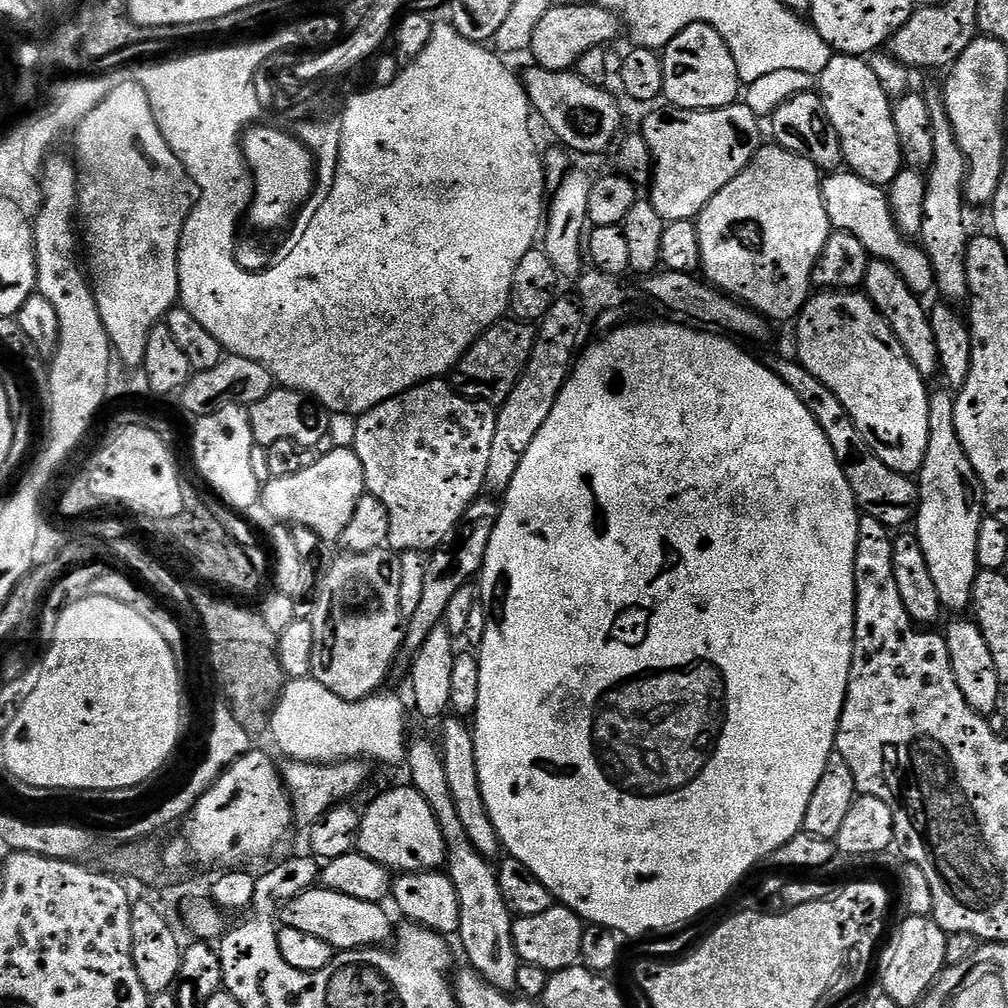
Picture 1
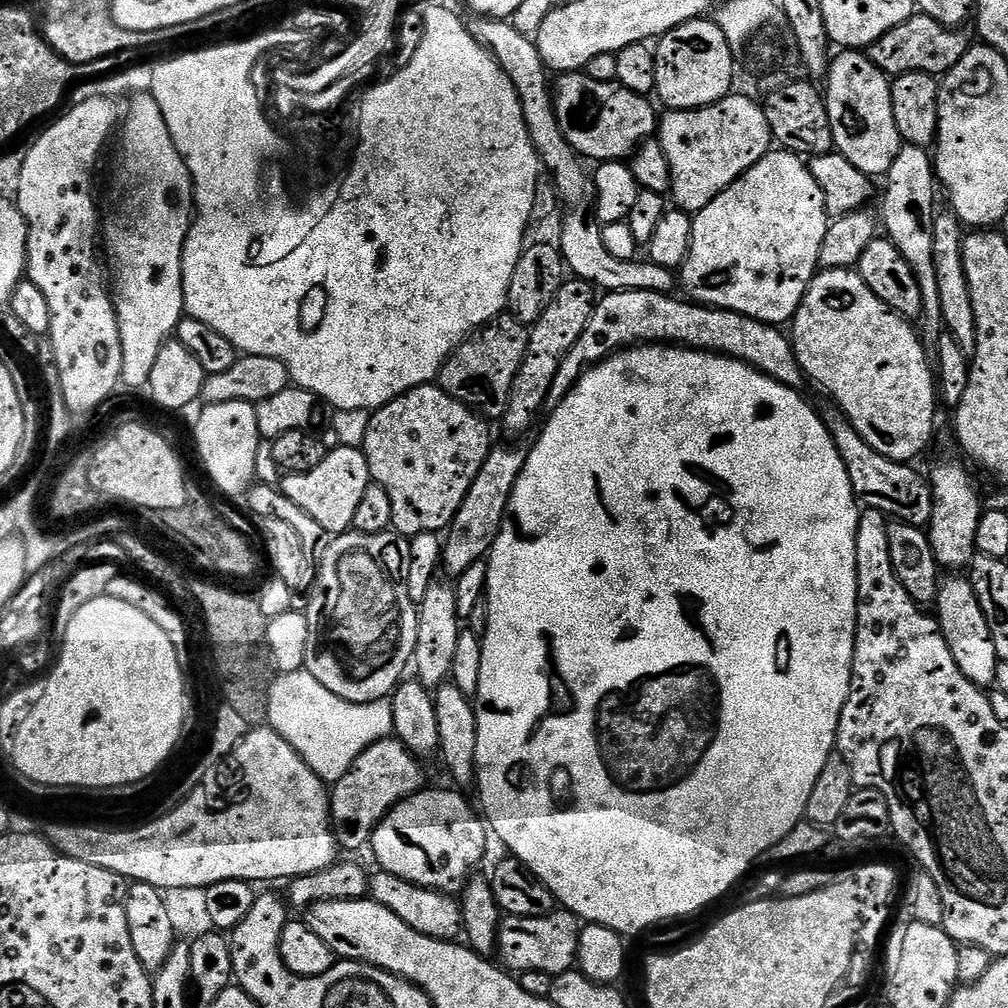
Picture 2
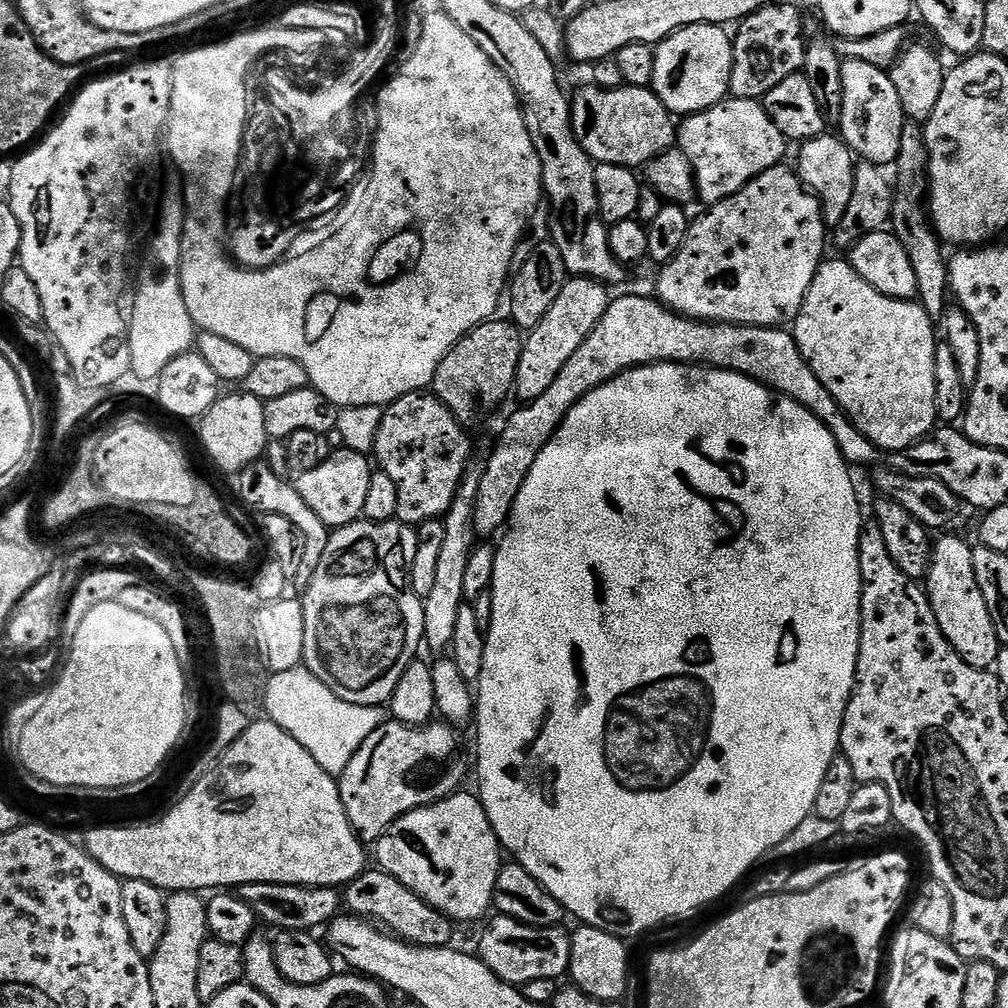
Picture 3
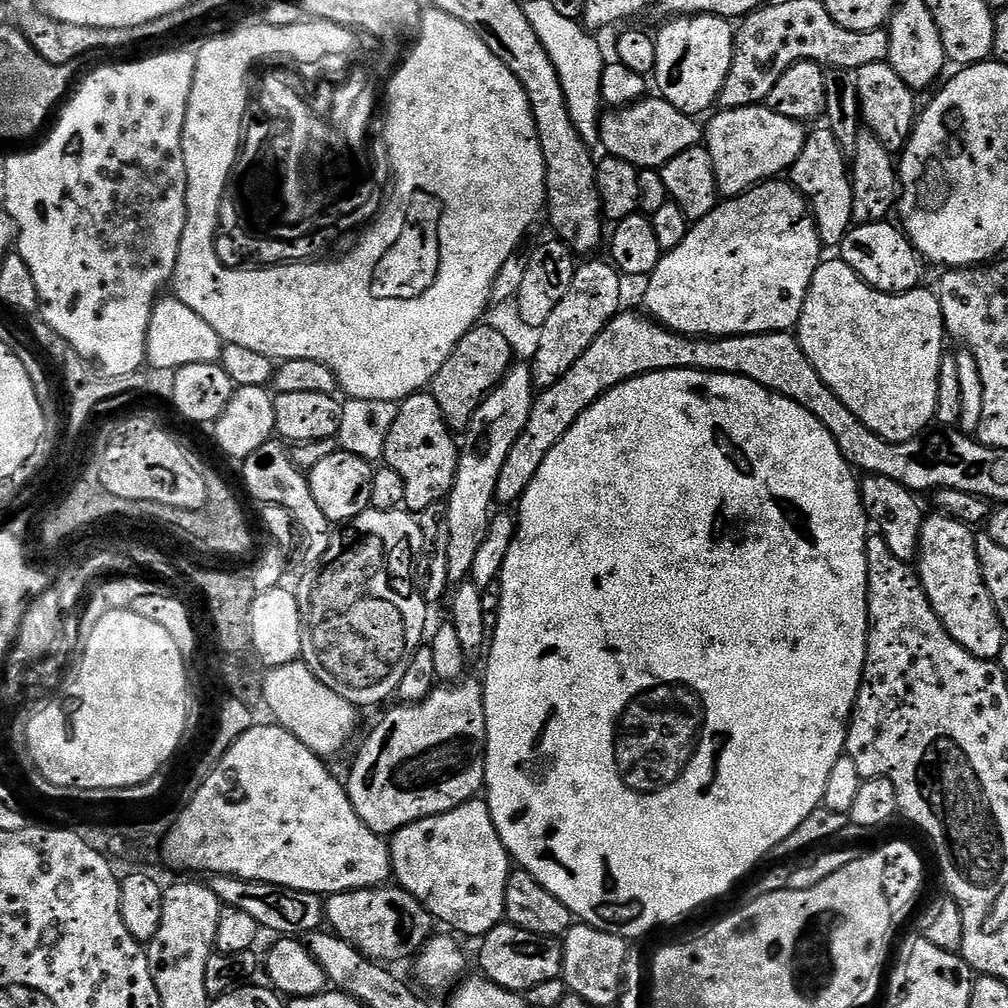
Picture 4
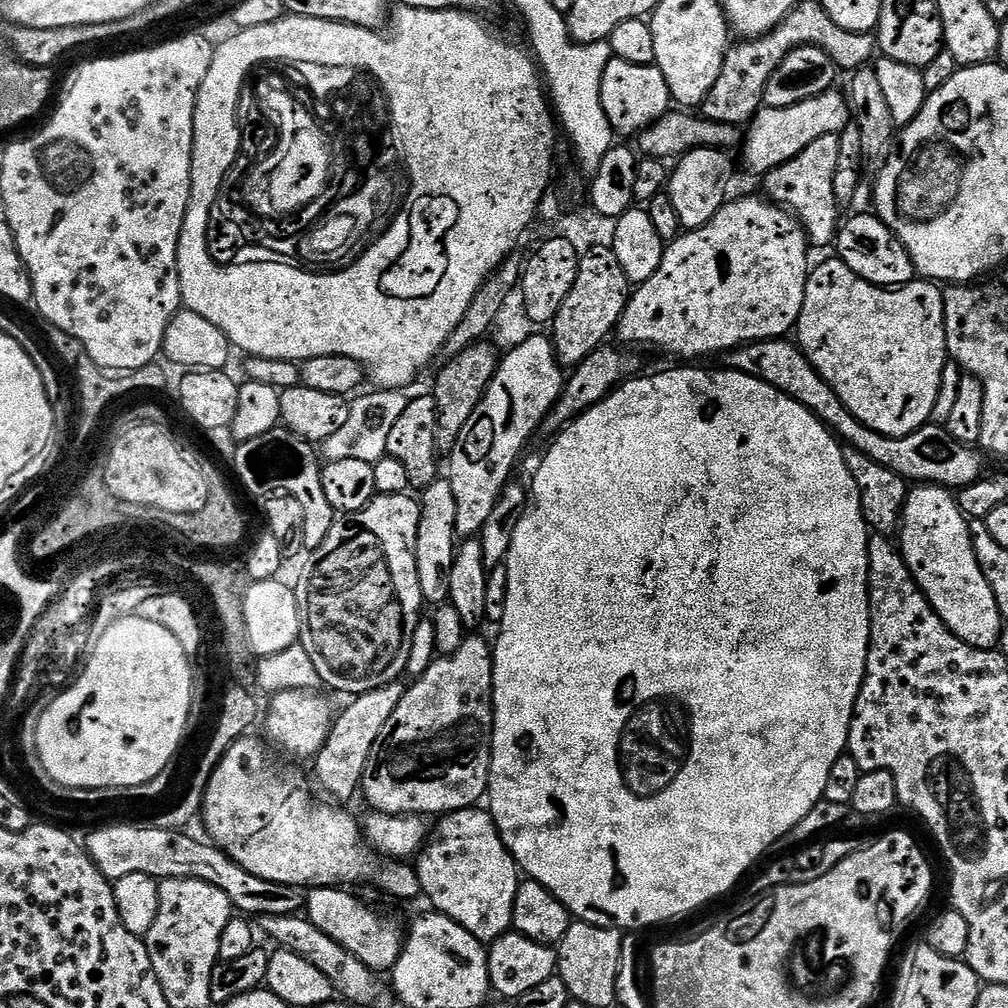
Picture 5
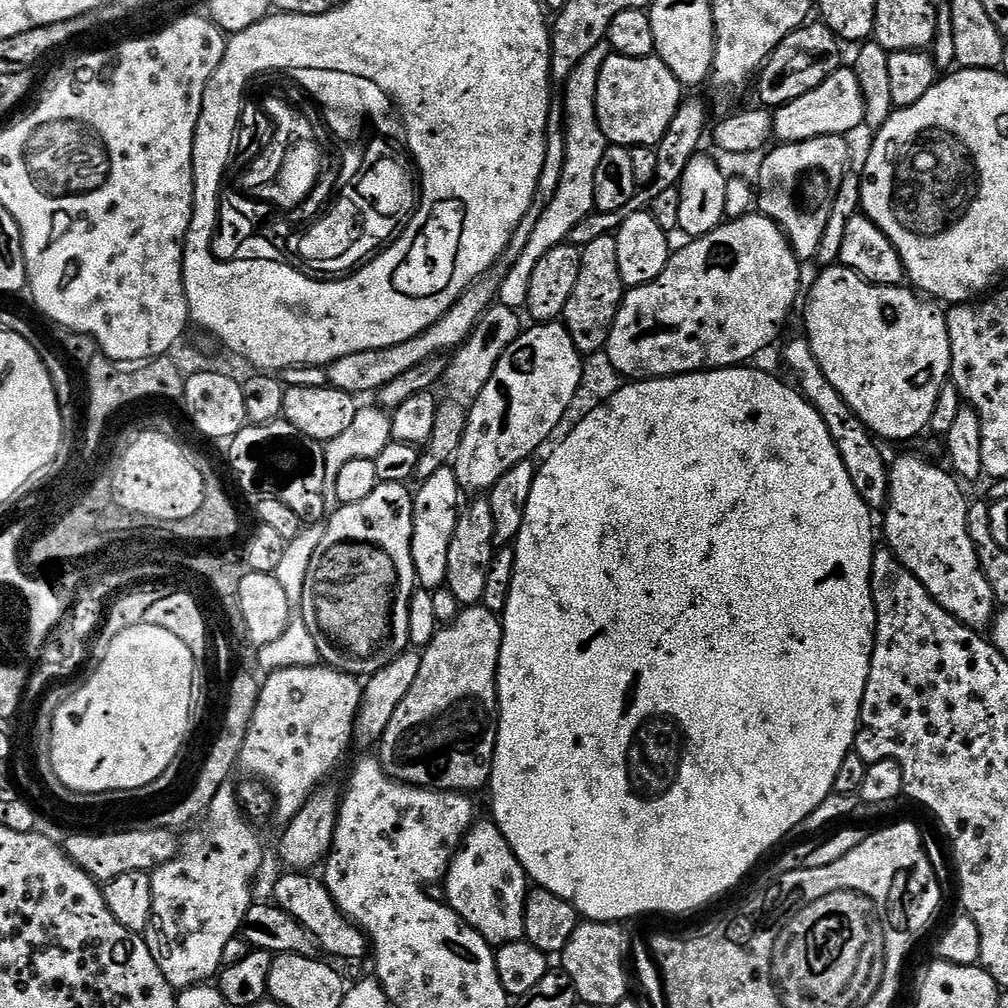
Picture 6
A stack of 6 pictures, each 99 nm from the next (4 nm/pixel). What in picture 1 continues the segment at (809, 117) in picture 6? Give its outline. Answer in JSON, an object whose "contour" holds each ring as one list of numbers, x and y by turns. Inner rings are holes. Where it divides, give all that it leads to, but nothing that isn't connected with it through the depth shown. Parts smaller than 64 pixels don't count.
{"contour":[[737,102,719,109,720,124,704,124,704,119,710,116,709,109,706,108,663,107,654,109,645,118,644,129,642,129,642,135,650,146,652,154,650,203,654,206,654,210,658,210,658,214,665,222,670,220,695,221,700,211,710,202,710,198,714,198,714,194,722,190,726,182,733,180,762,147,762,140,760,140,762,120,744,102]]}

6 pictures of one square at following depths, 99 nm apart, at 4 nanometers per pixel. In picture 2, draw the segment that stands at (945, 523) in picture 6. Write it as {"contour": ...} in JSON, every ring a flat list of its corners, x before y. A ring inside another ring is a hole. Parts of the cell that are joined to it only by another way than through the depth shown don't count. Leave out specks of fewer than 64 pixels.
{"contour":[[960,574,949,576,952,577,941,583,934,605,934,615,940,621,940,633,946,638,946,646,950,646,950,654,954,654,954,662,958,662,958,670,962,670,962,674,966,674,966,678,979,688,987,689,995,685,996,671,1002,663,1000,655,998,650,994,650,994,638,971,579,964,577,963,580]]}

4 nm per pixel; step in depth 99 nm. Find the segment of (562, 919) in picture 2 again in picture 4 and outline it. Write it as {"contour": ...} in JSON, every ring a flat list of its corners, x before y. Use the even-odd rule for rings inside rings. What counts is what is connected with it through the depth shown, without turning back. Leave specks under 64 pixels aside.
{"contour":[[502,922,479,941,480,968,487,979,517,994,527,994,542,982,561,979,564,970,564,945,555,936,530,934,513,924]]}

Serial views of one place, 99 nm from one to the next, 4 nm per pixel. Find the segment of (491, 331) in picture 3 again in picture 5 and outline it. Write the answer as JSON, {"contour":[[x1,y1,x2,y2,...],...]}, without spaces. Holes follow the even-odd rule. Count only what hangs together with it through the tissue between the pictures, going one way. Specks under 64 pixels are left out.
{"contour":[[477,342,443,366,445,368,436,376,436,389,434,389,436,398,435,444,439,453,450,454,466,422,470,422,470,414,474,414,478,402,484,397,484,391,494,378,498,367,498,348,492,342]]}

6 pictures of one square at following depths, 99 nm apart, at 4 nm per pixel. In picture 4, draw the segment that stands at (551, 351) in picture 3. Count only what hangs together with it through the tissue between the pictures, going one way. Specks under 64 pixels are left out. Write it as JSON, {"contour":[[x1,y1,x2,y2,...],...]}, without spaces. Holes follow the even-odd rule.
{"contour":[[596,258,585,259,588,261,585,264,583,261,577,267,570,282,570,290,566,290,562,302,554,306,550,318,546,318,546,322,539,328,541,337,538,352,530,360,532,382,537,389,554,386,554,382,558,382,558,378,562,378,562,374,566,374,566,370,570,370,570,366,574,366,574,362,582,358,586,346,590,346,590,342,594,342,594,338,598,338,598,334,602,334,604,327,621,311,621,273,617,272,615,264,607,259,592,259]]}

